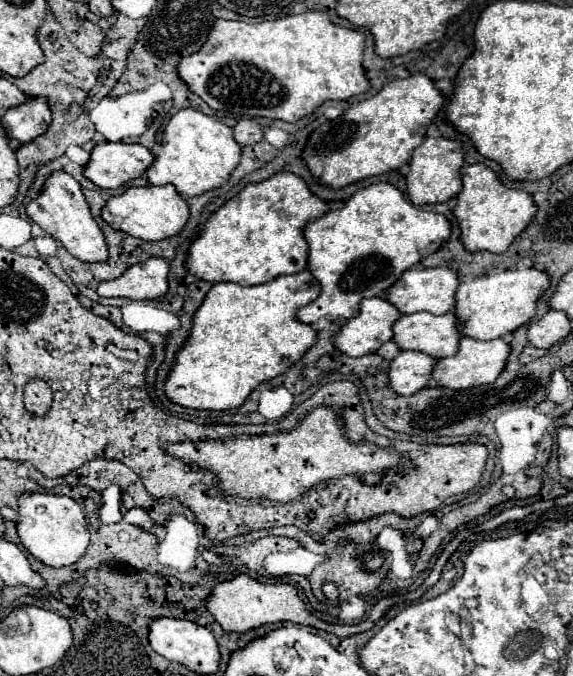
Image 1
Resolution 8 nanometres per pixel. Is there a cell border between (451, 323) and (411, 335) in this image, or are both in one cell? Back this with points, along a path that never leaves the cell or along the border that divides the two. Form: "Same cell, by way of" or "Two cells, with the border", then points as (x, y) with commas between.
Same cell, by way of (430, 329)

